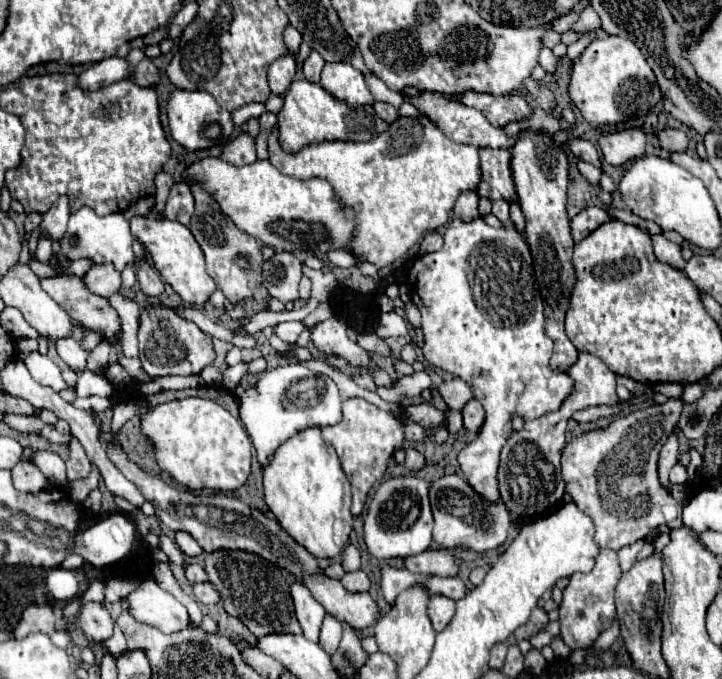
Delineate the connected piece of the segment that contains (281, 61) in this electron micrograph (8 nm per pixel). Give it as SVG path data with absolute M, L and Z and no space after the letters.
M284 56L284 58L278 58L270 70L268 70L268 84L270 84L270 90L278 96L282 96L290 82L294 80L296 76L296 64L294 64L294 58L292 56Z

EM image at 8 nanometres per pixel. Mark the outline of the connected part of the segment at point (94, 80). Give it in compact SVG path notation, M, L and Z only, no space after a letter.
M106 58L98 64L92 64L86 72L78 76L80 88L94 90L94 88L104 88L106 84L112 84L114 80L124 80L132 72L132 66L126 58Z

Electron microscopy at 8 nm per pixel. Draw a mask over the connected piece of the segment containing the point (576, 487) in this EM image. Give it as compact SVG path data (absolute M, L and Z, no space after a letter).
M668 398L664 404L652 404L634 410L628 416L614 420L606 428L584 432L576 436L562 450L562 480L566 484L566 492L572 496L574 504L594 520L596 524L594 540L602 548L620 550L624 546L630 546L636 540L646 538L660 524L666 524L670 528L682 526L682 506L670 496L668 490L660 486L656 472L660 448L676 428L680 412L682 412L682 398Z

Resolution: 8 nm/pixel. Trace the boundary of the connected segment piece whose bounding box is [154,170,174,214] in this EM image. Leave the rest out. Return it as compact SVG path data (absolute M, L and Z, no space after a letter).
M158 172L158 176L154 178L154 184L156 184L156 210L162 214L164 210L164 204L166 204L166 198L168 198L168 192L170 192L170 186L174 184L174 178L172 174L168 172Z

